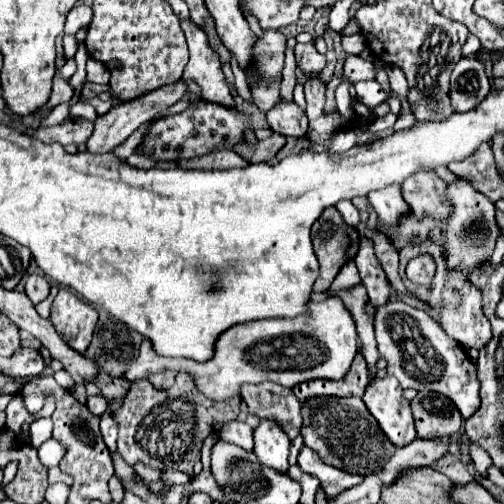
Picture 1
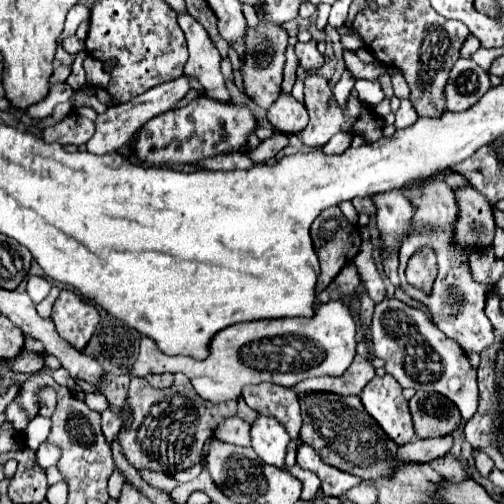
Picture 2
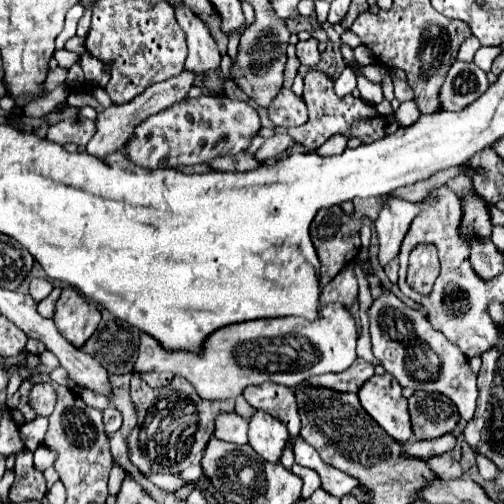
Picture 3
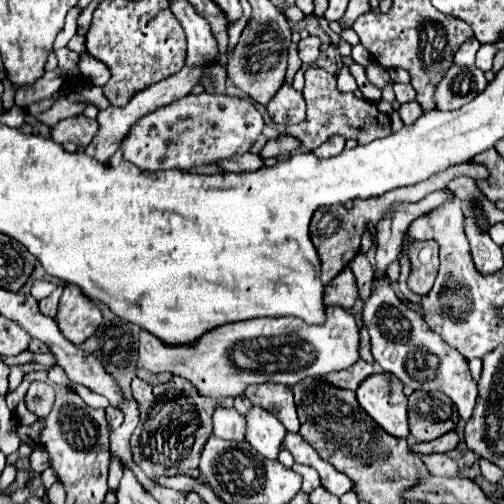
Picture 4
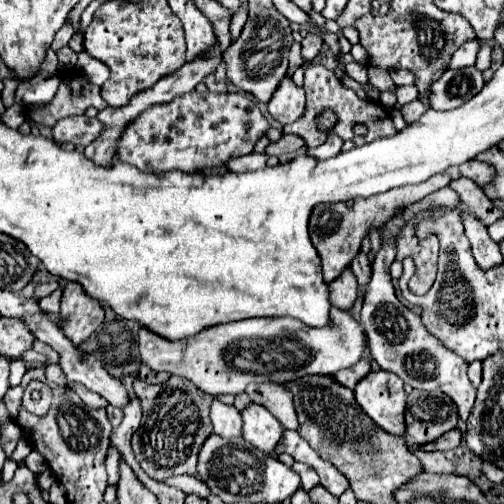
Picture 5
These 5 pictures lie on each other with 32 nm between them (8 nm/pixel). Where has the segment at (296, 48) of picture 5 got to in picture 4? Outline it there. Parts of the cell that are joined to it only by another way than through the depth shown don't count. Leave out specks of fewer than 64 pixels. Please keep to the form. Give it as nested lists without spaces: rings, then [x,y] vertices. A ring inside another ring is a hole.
[[[290,44],[288,48],[288,70],[286,70],[286,84],[292,84],[294,80],[294,74],[300,70],[302,62],[298,58],[298,46],[296,44]]]

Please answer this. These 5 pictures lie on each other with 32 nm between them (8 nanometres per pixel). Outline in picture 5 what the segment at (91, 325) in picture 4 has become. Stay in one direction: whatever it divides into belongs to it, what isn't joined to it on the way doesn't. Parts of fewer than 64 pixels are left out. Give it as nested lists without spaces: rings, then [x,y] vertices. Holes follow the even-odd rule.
[[[68,282],[60,302],[60,320],[64,336],[74,344],[82,344],[102,324],[104,310],[76,282]]]

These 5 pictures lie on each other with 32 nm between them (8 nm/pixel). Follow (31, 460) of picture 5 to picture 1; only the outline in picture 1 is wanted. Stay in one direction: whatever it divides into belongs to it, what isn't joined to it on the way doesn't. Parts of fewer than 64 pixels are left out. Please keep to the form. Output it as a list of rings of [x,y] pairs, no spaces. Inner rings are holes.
[[[48,439],[38,448],[40,462],[46,467],[58,466],[65,454],[65,447],[54,439]]]

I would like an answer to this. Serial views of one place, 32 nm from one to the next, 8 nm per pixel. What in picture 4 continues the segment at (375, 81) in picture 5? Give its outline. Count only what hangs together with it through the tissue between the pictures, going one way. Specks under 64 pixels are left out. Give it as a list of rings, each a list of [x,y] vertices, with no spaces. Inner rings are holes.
[[[375,62],[366,67],[366,76],[372,84],[381,90],[383,90],[389,83],[392,83],[388,70]]]

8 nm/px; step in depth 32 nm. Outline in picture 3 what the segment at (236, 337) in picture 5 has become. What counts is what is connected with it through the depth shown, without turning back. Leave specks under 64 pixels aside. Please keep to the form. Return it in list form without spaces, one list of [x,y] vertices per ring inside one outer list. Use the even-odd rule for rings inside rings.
[[[338,302],[326,304],[320,308],[320,318],[314,322],[308,322],[304,318],[264,318],[264,320],[252,320],[244,324],[232,324],[228,328],[216,330],[204,344],[204,356],[192,356],[188,352],[164,352],[160,344],[148,336],[140,336],[140,354],[134,364],[134,370],[144,374],[144,372],[172,372],[172,374],[182,374],[186,376],[192,386],[196,388],[200,398],[206,400],[228,400],[236,398],[242,394],[246,386],[252,384],[262,384],[262,382],[274,382],[282,386],[294,388],[302,380],[308,380],[312,376],[320,374],[336,374],[344,372],[354,360],[356,360],[356,340],[358,340],[358,330],[356,322],[350,314],[350,310]]]

